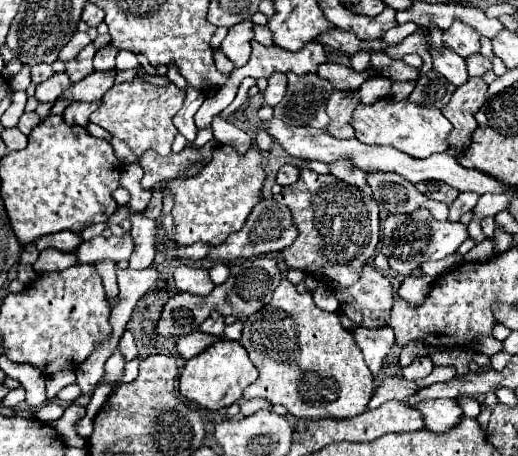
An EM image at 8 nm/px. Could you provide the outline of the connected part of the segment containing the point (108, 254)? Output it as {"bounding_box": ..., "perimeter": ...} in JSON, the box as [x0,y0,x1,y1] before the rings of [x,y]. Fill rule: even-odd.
{"bounding_box":[75,234,133,264],"perimeter":[[[123,234],[123,236],[111,236],[111,238],[103,238],[103,236],[95,236],[89,242],[83,242],[75,254],[79,258],[79,264],[93,264],[99,260],[129,260],[133,252],[133,238],[131,234]]]}

